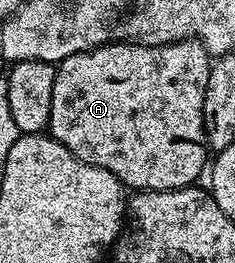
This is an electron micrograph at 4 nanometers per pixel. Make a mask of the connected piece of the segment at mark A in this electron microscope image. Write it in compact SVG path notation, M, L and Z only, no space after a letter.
M171 41L168 45L142 45L139 43L117 43L103 45L85 53L75 53L56 65L54 79L54 99L50 102L50 119L47 132L62 143L80 161L90 163L94 167L102 167L110 171L120 180L120 184L132 191L149 189L186 189L197 184L200 172L205 172L210 161L210 150L204 136L204 100L208 90L208 80L212 70L212 61L206 47L200 41Z

